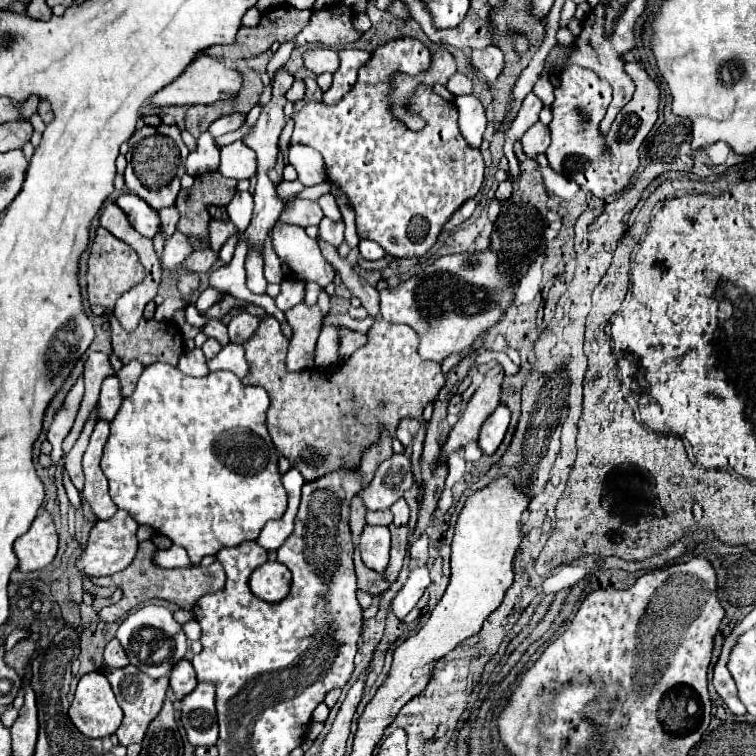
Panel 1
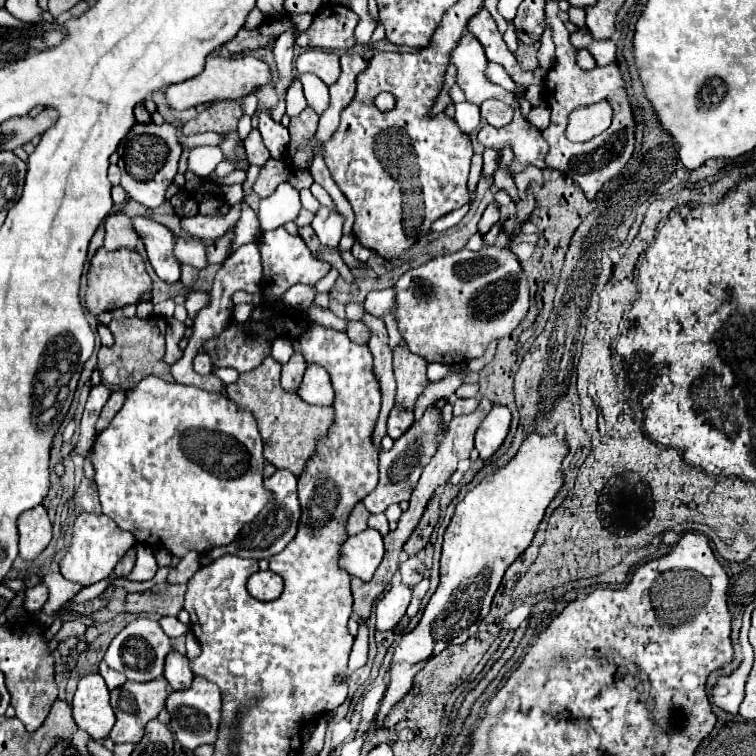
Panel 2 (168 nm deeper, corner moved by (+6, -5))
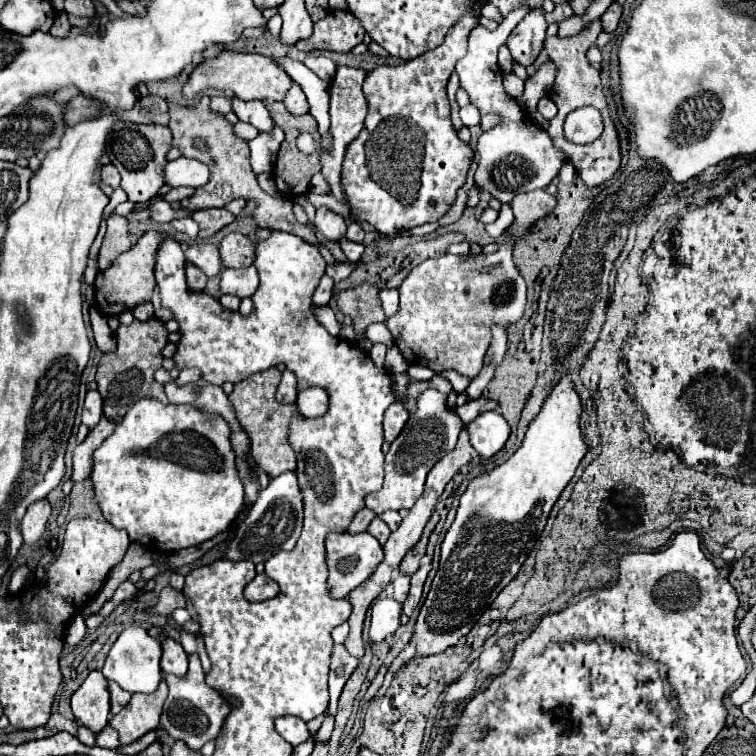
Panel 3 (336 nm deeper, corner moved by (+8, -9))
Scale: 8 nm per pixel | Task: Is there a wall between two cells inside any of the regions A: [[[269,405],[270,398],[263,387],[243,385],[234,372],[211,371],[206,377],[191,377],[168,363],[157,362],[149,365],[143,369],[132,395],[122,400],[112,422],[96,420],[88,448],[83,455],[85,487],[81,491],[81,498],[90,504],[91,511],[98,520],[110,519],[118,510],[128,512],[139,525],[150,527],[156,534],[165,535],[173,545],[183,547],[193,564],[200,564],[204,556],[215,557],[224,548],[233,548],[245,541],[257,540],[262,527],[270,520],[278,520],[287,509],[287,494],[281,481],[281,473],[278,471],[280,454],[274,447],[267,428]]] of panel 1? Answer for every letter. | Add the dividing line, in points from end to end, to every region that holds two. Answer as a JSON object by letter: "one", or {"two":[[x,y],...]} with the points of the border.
{"A":{"two":[[111,422],[107,441],[102,449],[99,467],[108,483],[108,494],[119,509]]}}

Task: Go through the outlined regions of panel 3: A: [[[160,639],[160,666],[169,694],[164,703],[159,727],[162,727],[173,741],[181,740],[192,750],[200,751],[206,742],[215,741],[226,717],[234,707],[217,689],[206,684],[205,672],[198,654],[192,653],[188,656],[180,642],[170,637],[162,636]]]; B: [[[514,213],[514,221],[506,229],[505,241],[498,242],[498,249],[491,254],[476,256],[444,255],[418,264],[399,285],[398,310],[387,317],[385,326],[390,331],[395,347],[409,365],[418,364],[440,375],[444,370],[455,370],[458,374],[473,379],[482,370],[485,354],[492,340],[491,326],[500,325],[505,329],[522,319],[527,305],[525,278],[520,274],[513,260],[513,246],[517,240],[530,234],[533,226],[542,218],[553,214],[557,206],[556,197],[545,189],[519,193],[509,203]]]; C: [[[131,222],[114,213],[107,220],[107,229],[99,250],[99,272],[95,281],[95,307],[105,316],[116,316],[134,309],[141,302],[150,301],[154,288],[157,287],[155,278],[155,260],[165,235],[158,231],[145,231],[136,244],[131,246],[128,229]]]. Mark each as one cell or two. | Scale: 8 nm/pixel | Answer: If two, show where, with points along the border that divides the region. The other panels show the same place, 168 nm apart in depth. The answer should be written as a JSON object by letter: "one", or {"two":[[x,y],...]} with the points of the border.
{"A":{"two":[[188,656],[188,665],[184,673],[181,675],[165,673],[163,675]]},"B":"one","C":{"two":[[131,247],[123,251],[105,270],[100,271]]}}

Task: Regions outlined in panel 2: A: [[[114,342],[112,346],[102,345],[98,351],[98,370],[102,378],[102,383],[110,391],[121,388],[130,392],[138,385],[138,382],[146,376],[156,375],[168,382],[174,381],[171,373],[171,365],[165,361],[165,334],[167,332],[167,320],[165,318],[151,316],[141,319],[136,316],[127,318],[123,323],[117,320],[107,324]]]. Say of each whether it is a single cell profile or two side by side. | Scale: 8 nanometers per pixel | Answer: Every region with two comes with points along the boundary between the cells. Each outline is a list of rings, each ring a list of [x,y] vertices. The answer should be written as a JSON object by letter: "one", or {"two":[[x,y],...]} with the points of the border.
{"A":"one"}

